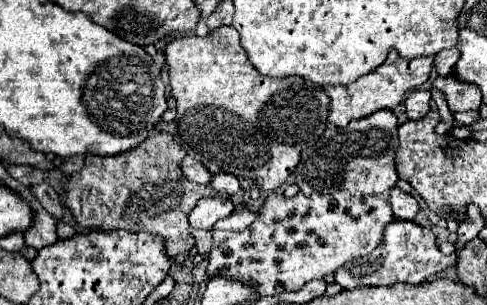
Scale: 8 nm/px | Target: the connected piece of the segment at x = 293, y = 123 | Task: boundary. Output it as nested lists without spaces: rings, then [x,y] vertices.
[[[220,26],[204,38],[196,34],[176,38],[166,46],[164,56],[170,96],[176,100],[174,124],[182,140],[188,142],[194,152],[216,162],[222,172],[234,174],[236,178],[250,178],[264,192],[272,192],[288,180],[290,172],[300,162],[302,150],[310,148],[326,128],[326,114],[330,104],[326,92],[300,76],[260,76],[248,62],[240,46],[240,36],[232,26]]]

